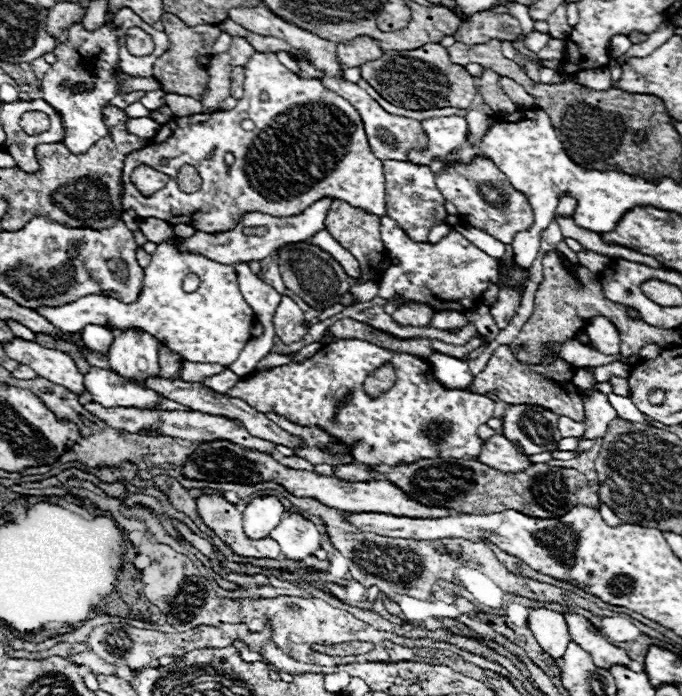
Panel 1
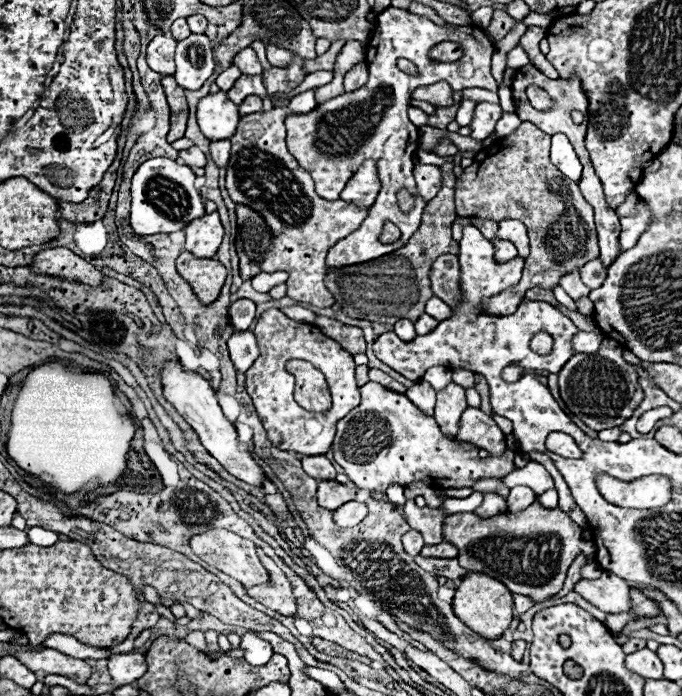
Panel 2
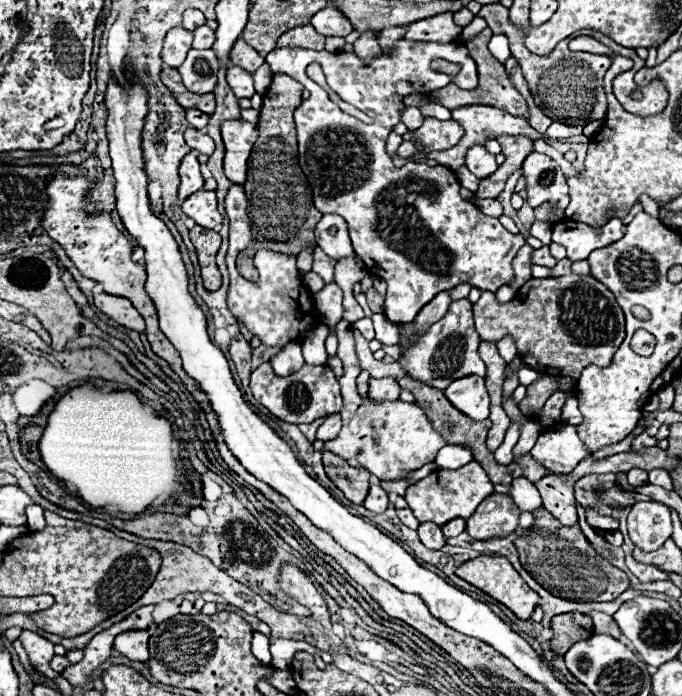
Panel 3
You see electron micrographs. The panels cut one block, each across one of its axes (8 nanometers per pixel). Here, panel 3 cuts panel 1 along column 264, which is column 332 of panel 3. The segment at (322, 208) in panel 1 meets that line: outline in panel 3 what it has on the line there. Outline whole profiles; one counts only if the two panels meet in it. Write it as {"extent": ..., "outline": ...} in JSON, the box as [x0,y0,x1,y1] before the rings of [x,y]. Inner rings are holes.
{"extent":[316,214,354,260],"outline":[[[324,214],[322,220],[316,224],[316,244],[336,260],[354,254],[348,226],[338,214]]]}

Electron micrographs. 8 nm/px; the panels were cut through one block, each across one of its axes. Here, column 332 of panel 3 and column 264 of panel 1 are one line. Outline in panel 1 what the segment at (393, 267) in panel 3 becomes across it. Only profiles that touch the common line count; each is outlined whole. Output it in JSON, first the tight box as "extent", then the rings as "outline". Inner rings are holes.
{"extent":[122,52,386,234],"outline":[[[254,52],[248,60],[244,68],[244,98],[234,110],[216,110],[212,114],[172,118],[168,124],[160,126],[148,148],[136,150],[126,156],[122,180],[126,210],[134,208],[140,218],[156,216],[160,220],[166,220],[168,224],[190,224],[196,230],[208,234],[232,230],[232,226],[236,226],[240,218],[248,212],[266,212],[276,218],[296,216],[324,196],[348,200],[352,206],[364,208],[368,212],[372,210],[380,216],[386,212],[382,160],[378,160],[368,146],[368,138],[358,110],[336,92],[324,88],[320,80],[300,78],[298,74],[290,72],[284,64],[278,62],[272,52]],[[246,118],[252,120],[256,126],[250,132],[242,128],[242,120]],[[226,152],[232,152],[236,156],[236,162],[230,168],[224,162]],[[162,158],[168,160],[166,166],[160,164]],[[138,164],[148,164],[150,168],[168,174],[172,180],[152,196],[142,196],[130,180],[132,168],[138,168]],[[184,164],[194,166],[200,174],[202,188],[198,192],[186,194],[178,188],[176,172]]]}

